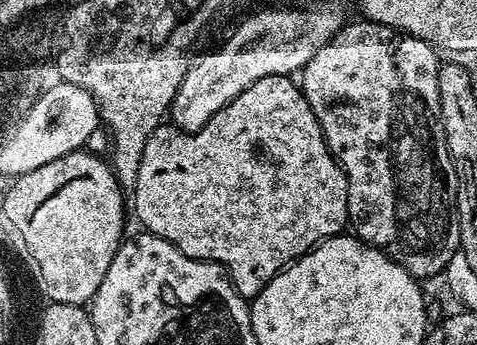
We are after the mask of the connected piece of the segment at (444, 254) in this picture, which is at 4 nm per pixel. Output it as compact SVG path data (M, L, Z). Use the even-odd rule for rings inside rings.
M360 20L361 22L350 21L341 27L341 31L311 60L306 64L305 69L300 71L299 85L305 94L305 99L311 104L315 116L321 125L321 131L325 137L327 148L333 154L334 160L341 165L347 176L347 208L349 209L348 225L353 226L352 233L368 246L376 246L384 250L390 258L404 268L409 274L418 280L426 280L432 274L440 275L445 265L451 260L451 256L458 253L461 245L461 229L457 219L457 169L453 167L453 161L447 148L447 140L441 123L441 105L439 104L439 84L437 83L437 62L438 51L430 46L428 42L418 38L410 38L389 26L378 22Z

